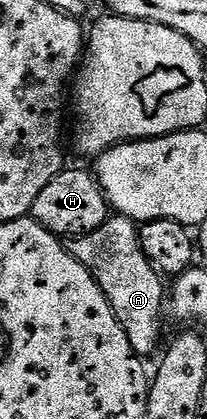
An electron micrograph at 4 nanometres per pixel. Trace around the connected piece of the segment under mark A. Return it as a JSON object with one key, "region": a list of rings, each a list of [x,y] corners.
{"region":[[[118,213],[112,214],[97,229],[68,238],[65,246],[67,252],[90,273],[93,281],[97,281],[101,293],[105,293],[135,354],[140,357],[153,354],[159,343],[159,318],[163,315],[165,279],[155,264],[149,261],[149,257],[145,257],[135,220],[126,219]]]}

